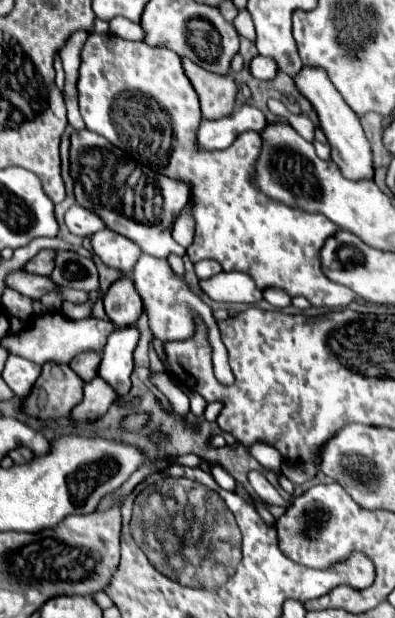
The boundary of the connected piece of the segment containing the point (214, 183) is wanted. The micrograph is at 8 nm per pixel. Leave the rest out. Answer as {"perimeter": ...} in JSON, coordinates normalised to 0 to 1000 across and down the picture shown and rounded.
{"perimeter":[[[281,52],[271,55],[230,55],[210,74],[205,87],[205,110],[200,110],[200,175],[205,188],[225,210],[266,220],[281,233],[301,236],[322,249],[332,249],[347,262],[403,275],[433,288],[473,291],[484,298],[484,317],[494,324],[489,350],[499,356],[494,366],[494,388],[473,401],[484,424],[504,421],[549,421],[570,440],[605,437],[635,443],[646,460],[666,466],[716,466],[732,479],[767,479],[792,495],[828,495],[828,498],[878,498],[904,476],[878,469],[863,460],[838,456],[813,440],[813,417],[808,405],[818,401],[823,388],[853,379],[858,366],[848,366],[818,346],[787,346],[757,337],[737,337],[716,327],[701,327],[671,317],[641,294],[635,282],[646,282],[646,262],[656,259],[666,223],[651,214],[610,217],[605,227],[590,230],[575,243],[524,246],[494,236],[494,210],[509,197],[509,178],[499,152],[473,133],[463,120],[458,94],[433,84],[428,78],[387,78],[367,68],[327,68]]]}

